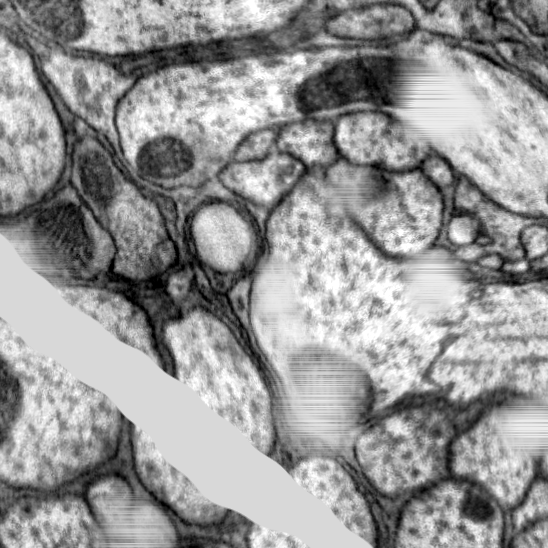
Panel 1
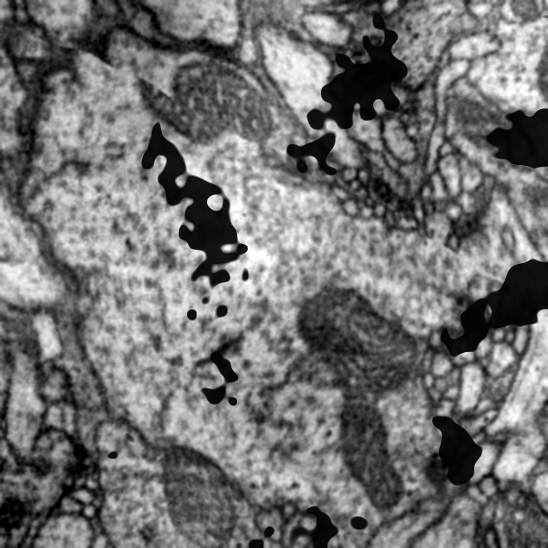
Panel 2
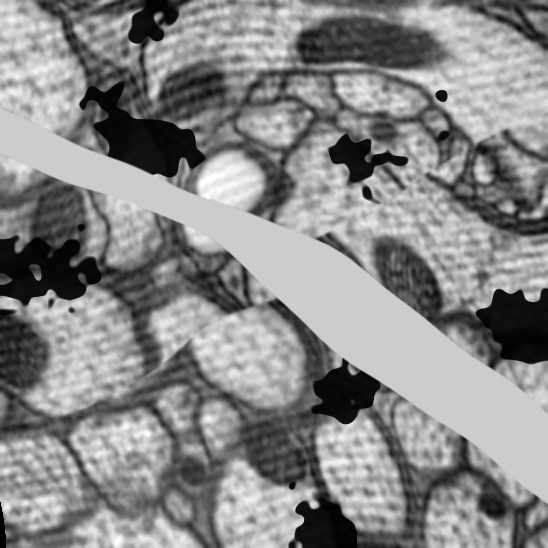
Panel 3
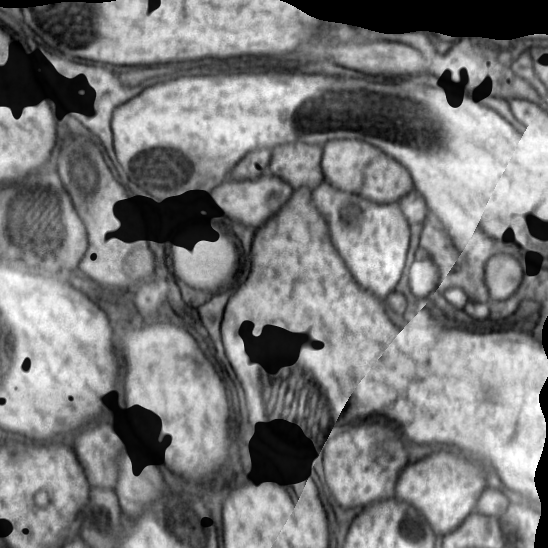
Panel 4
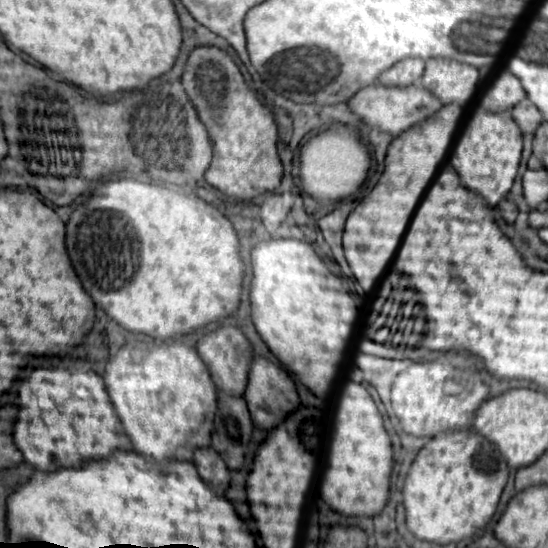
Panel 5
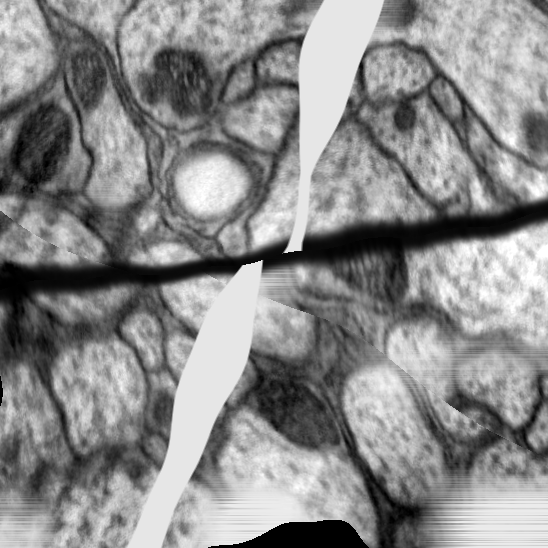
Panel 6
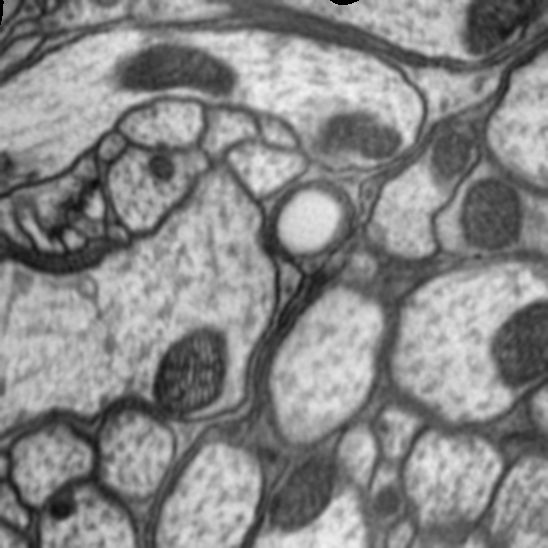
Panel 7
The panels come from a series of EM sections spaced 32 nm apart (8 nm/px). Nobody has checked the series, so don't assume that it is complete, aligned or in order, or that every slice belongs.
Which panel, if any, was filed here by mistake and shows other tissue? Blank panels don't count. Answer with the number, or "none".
2

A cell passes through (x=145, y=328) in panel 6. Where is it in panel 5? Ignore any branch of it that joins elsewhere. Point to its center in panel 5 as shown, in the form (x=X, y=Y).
(x=223, y=351)

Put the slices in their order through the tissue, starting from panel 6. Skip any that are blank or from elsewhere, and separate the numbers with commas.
6, 7, 3, 1, 4, 5

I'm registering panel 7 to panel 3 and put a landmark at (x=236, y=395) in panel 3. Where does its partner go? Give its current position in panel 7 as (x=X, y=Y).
(x=336, y=426)

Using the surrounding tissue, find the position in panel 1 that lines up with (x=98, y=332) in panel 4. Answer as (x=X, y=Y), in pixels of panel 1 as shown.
(x=141, y=329)

